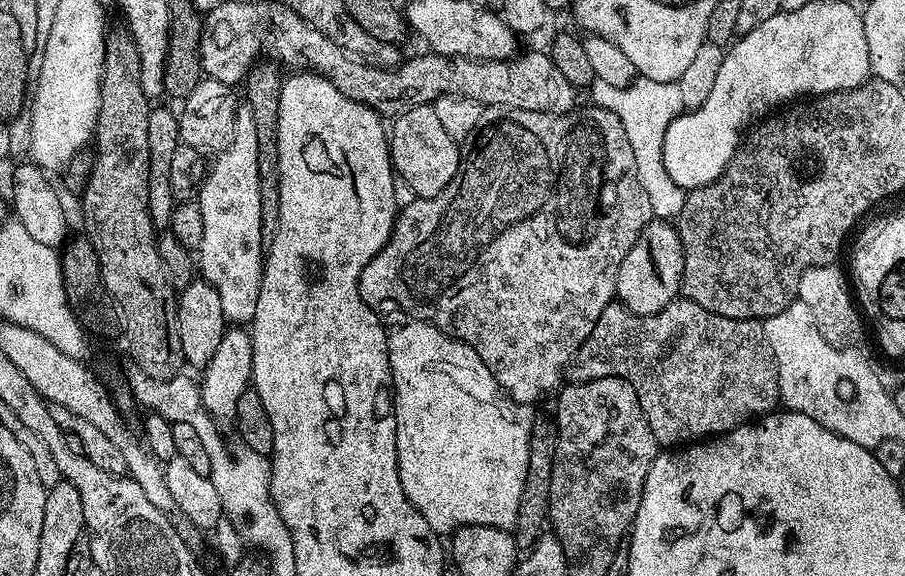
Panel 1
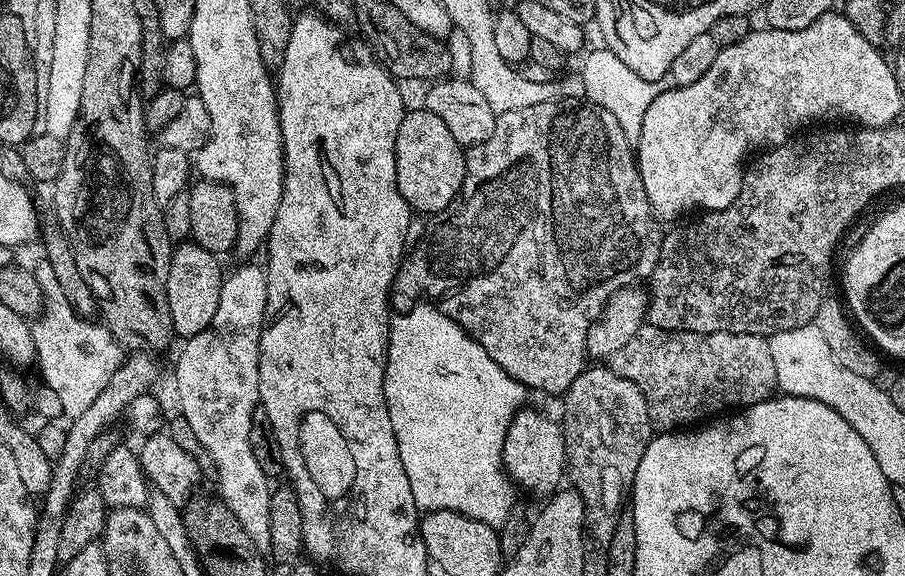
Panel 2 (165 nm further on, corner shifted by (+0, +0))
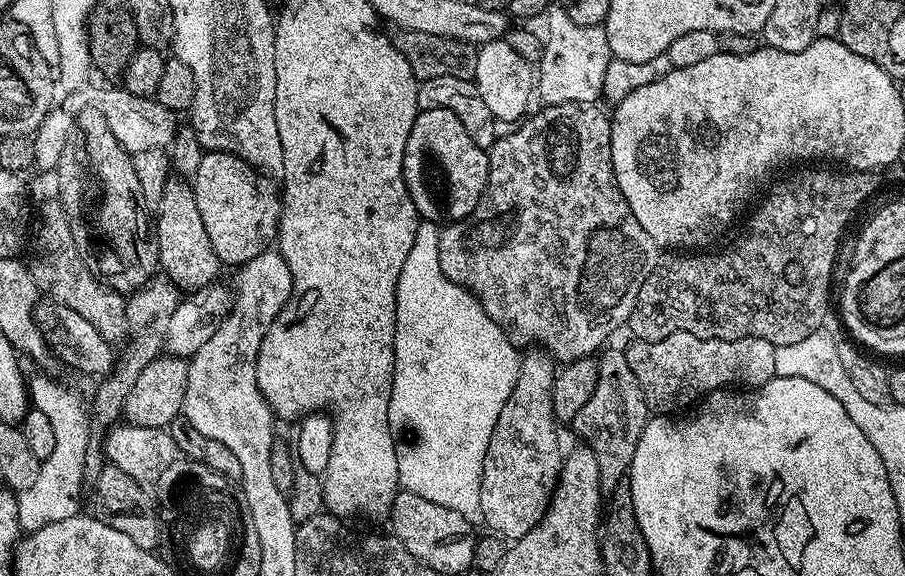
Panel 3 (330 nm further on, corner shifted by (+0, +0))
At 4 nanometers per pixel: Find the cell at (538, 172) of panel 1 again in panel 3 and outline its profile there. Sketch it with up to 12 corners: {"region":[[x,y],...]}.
{"region":[[549,104],[487,149],[438,262],[553,361],[627,325],[662,252],[612,122]]}

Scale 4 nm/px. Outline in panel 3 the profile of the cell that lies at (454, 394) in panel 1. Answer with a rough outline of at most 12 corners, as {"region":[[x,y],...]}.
{"region":[[421,222],[388,421],[405,492],[482,521],[521,353]]}

